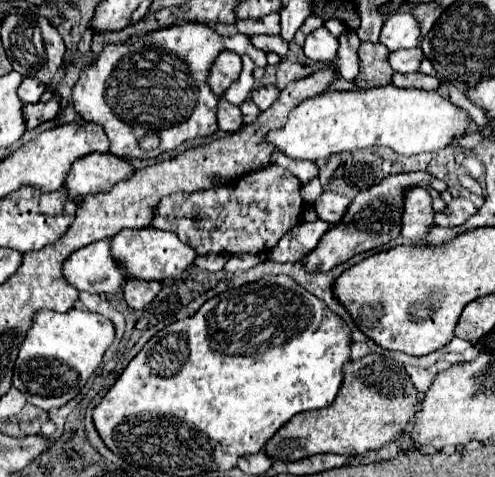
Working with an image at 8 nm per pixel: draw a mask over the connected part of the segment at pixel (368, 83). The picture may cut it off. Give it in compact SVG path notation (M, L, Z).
M360 43L360 73L354 79L354 85L360 89L382 87L392 83L392 67L388 63L388 47L382 43Z

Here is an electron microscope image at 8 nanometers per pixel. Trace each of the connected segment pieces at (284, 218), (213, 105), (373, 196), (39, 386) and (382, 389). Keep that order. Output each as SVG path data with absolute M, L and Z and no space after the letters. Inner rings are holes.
M268 165L260 171L252 171L244 175L242 179L228 183L218 189L208 189L208 191L196 191L192 195L168 195L160 201L156 217L152 219L152 227L164 229L164 231L174 231L182 243L190 245L198 255L208 255L208 253L226 253L226 255L238 255L238 253L252 253L258 255L262 251L272 249L282 235L298 225L302 221L302 211L304 211L304 201L300 195L302 183L284 167L280 165Z
M182 23L182 25L172 25L172 27L166 27L160 31L150 31L144 37L140 37L134 45L128 45L128 43L104 45L96 63L82 71L82 75L74 87L74 109L82 115L84 121L94 121L94 123L100 123L104 127L104 131L110 139L110 153L122 155L126 159L160 157L162 153L174 151L184 141L202 139L202 137L214 135L218 131L216 111L218 111L220 99L208 87L206 77L210 73L214 59L222 51L238 53L242 57L242 63L244 63L240 77L222 95L228 103L240 105L246 101L246 97L254 89L254 75L252 75L254 69L266 67L266 53L252 47L248 35L236 33L232 37L222 37L212 27L208 27L204 23ZM146 135L160 137L160 145L152 151L142 151L140 139Z
M418 171L418 173L402 173L402 175L390 175L382 179L380 183L372 185L366 191L360 191L354 201L350 203L342 223L332 225L324 239L318 243L316 251L304 259L304 265L310 271L330 271L334 265L348 261L356 253L370 251L374 247L382 245L382 239L394 239L400 235L400 219L404 213L404 191L412 187L428 187L434 177L430 173Z
M70 309L68 313L38 311L14 365L14 387L26 395L28 403L44 411L62 407L80 393L112 341L114 325L104 315L82 309Z
M370 353L362 359L344 365L344 383L336 403L324 411L304 411L292 417L266 443L264 453L274 461L298 461L318 453L360 455L370 449L380 449L404 433L418 409L418 391L414 389L404 367L392 365L388 357Z

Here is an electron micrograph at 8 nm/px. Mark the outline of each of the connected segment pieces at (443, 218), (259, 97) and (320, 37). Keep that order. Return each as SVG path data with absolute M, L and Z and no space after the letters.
M456 197L456 199L452 199L452 201L448 203L448 207L446 207L444 213L438 213L436 223L438 223L440 227L460 227L460 225L464 225L472 215L476 215L476 211L478 211L478 207L476 207L472 201L468 201L468 199L464 199L464 197Z
M264 85L264 87L258 87L258 89L252 91L252 101L254 101L262 111L266 111L266 109L278 99L278 95L280 95L280 91L278 91L276 85Z
M324 25L306 37L304 53L314 61L330 63L332 59L336 59L336 51L338 51L338 39Z

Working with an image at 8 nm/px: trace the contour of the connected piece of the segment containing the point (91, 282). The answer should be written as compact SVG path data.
M110 239L74 251L64 261L62 271L68 283L88 293L116 293L128 277L110 253Z

